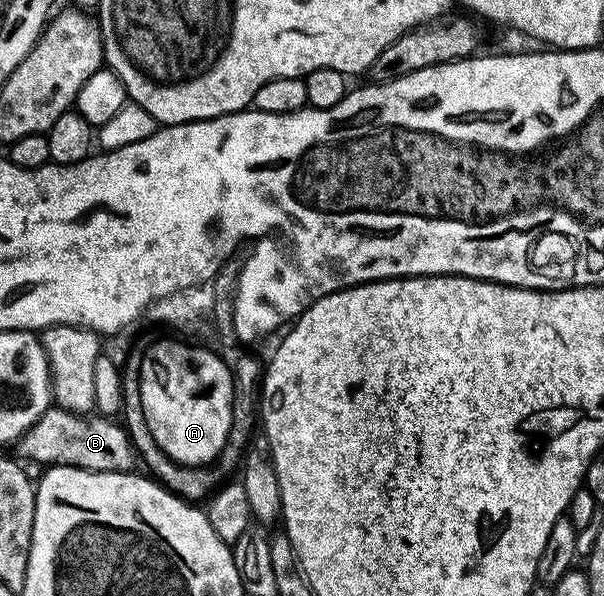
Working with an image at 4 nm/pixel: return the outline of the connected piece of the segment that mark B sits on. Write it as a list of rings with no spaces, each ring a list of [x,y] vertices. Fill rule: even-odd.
[[[58,405],[47,408],[17,440],[18,458],[56,467],[80,467],[86,471],[129,471],[137,467],[137,456],[122,422],[98,413],[78,415]],[[23,458],[23,459],[22,459]]]

